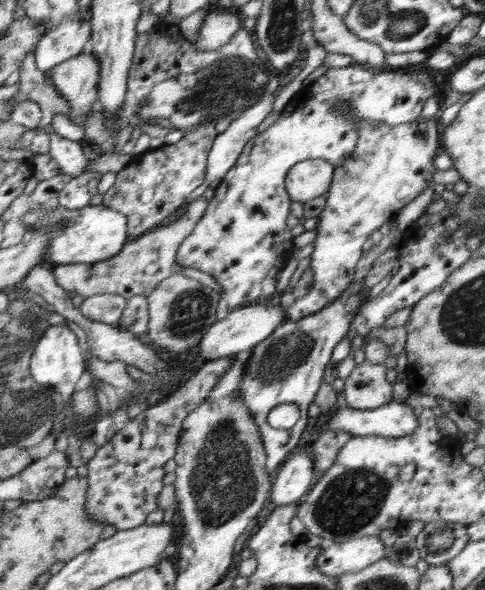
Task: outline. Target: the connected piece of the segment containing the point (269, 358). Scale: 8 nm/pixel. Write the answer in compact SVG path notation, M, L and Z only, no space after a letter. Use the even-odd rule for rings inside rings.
M362 283L348 285L348 288L320 311L299 320L287 319L275 332L252 349L252 365L248 365L248 377L243 379L240 396L244 404L255 417L256 426L262 434L262 444L266 452L266 470L273 482L282 470L282 463L288 453L296 447L302 437L302 431L308 423L308 407L314 401L314 395L322 387L322 377L326 363L336 345L346 338L350 323L354 323L360 305L366 295ZM350 321L350 323L348 323ZM294 403L301 411L300 419L290 429L274 429L267 422L270 410L277 405Z

